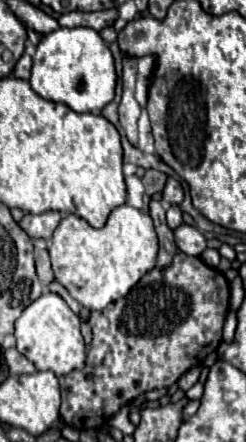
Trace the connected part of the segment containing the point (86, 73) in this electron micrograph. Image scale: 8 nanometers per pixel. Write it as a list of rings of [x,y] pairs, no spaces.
[[[58,28],[46,34],[36,46],[32,62],[30,86],[44,100],[66,104],[74,112],[94,112],[114,98],[114,58],[108,44],[92,28]]]

